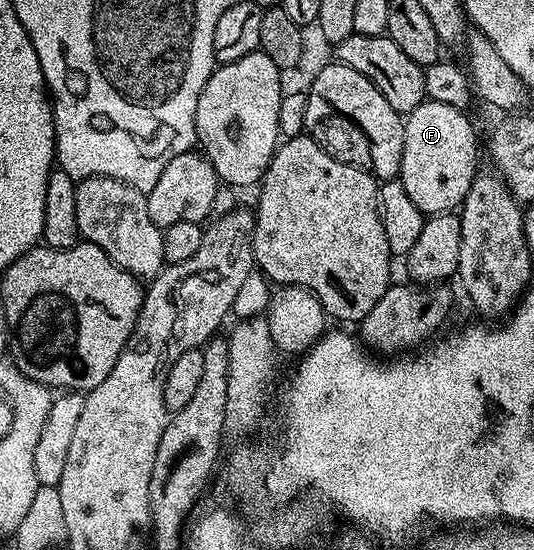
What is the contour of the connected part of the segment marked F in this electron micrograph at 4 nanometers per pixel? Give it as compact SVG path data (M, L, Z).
M426 98L415 111L404 117L405 133L403 134L403 158L401 175L403 190L419 210L426 214L453 212L460 209L461 203L471 190L471 182L479 171L477 165L477 136L473 133L473 124L465 117L466 113L455 106L446 106L444 102L435 102Z

